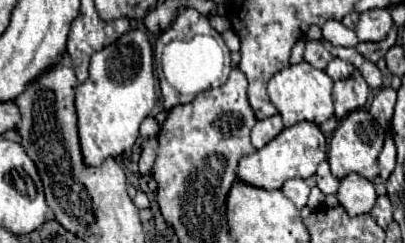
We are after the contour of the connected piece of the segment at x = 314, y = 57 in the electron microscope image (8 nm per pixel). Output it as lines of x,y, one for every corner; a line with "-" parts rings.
307,41
307,43
305,43
305,55
303,55
303,59
305,59
309,65
317,67
317,69
325,69
327,63
329,63
333,57
331,57
331,53
321,45
321,41

